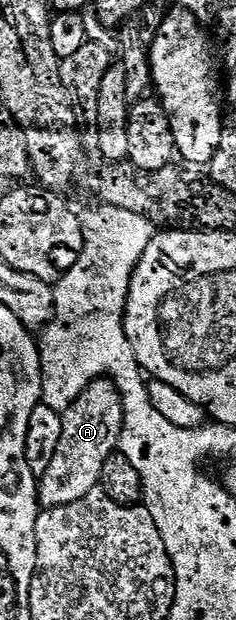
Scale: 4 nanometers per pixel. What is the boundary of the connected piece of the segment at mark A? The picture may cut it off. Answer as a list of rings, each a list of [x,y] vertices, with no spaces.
[[[101,379],[89,381],[88,386],[78,395],[73,405],[62,414],[60,419],[62,435],[58,439],[54,459],[50,459],[50,467],[46,467],[46,475],[42,475],[38,479],[38,501],[44,509],[57,509],[63,505],[74,503],[100,485],[100,476],[106,463],[120,448],[125,408],[126,401],[120,396],[114,381]]]

